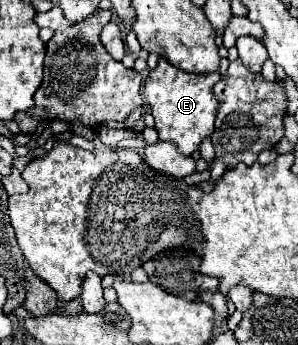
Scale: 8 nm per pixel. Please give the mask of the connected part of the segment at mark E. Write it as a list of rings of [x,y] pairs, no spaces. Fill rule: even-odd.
[[[159,58],[157,68],[149,70],[149,76],[143,84],[143,94],[151,106],[151,114],[155,116],[155,128],[159,132],[159,140],[175,142],[185,156],[197,150],[203,138],[213,134],[219,100],[211,88],[219,80],[221,80],[219,72],[189,74],[169,64],[165,58]]]

